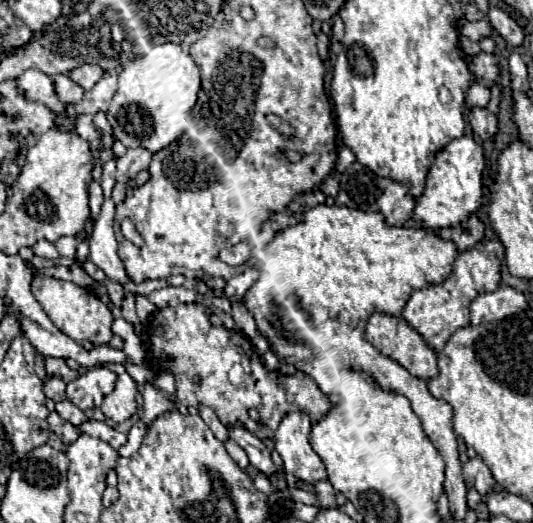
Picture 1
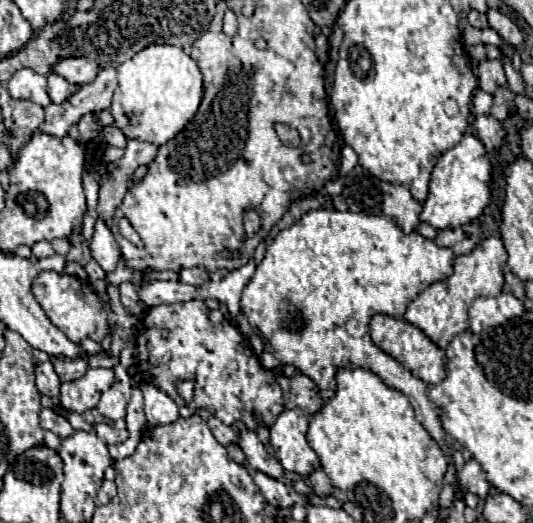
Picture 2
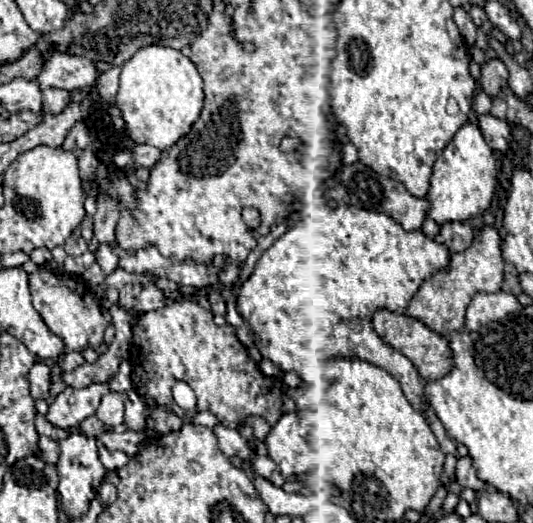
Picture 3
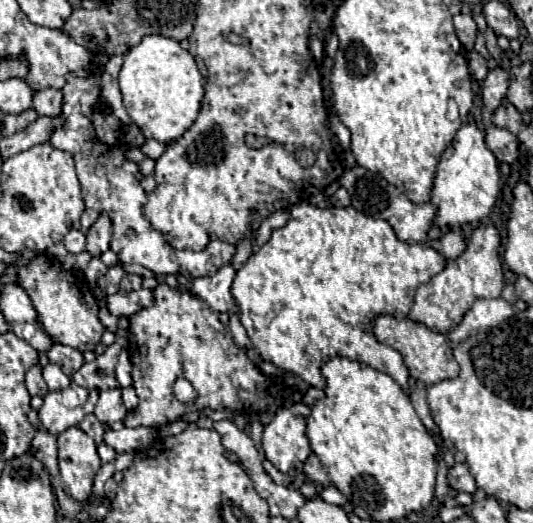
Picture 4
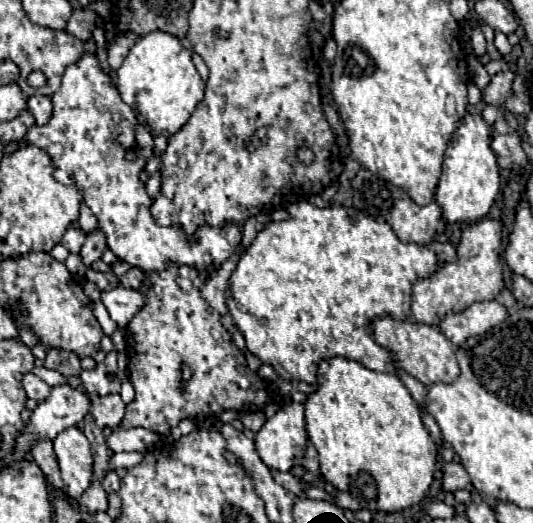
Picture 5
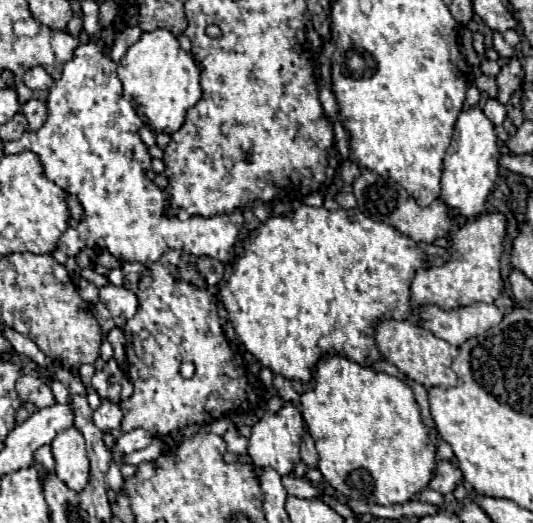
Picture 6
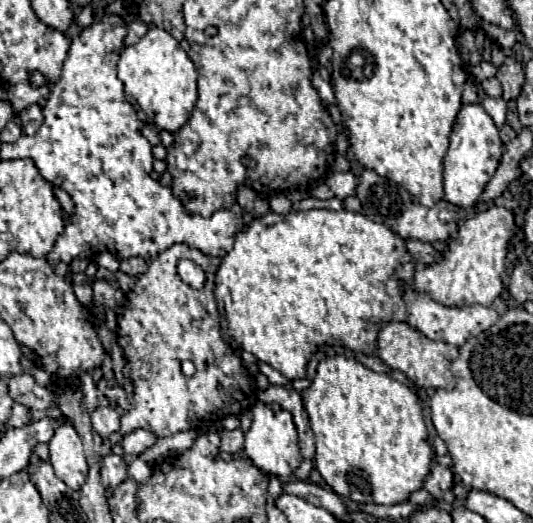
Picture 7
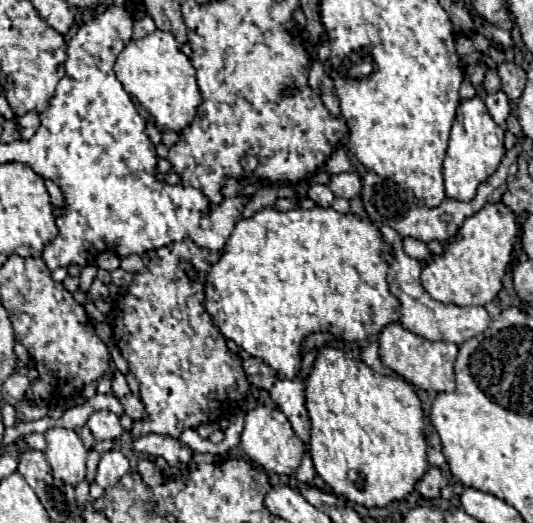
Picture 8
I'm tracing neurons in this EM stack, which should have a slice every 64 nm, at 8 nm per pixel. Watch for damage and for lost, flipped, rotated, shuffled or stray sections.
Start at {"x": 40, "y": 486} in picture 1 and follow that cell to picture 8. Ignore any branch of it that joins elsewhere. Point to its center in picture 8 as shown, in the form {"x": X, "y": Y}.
{"x": 13, "y": 508}

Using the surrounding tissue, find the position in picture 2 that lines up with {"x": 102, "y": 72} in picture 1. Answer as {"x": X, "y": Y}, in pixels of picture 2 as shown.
{"x": 100, "y": 69}

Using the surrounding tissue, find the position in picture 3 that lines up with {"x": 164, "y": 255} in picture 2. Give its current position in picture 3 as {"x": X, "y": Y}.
{"x": 164, "y": 259}

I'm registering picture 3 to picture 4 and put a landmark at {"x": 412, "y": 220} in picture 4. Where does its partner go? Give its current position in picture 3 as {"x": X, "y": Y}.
{"x": 412, "y": 216}

